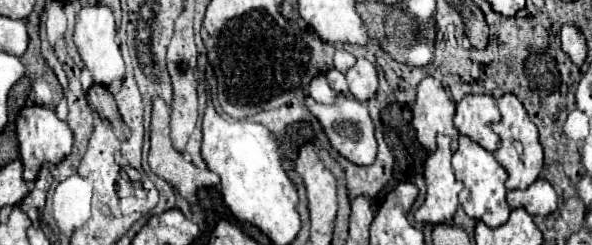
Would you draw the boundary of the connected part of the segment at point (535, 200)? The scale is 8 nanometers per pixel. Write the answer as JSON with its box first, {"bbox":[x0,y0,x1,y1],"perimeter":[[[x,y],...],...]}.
{"bbox":[507,178,557,216],"perimeter":[[[543,178],[535,180],[525,190],[511,190],[507,202],[511,208],[525,208],[531,216],[549,216],[557,210],[557,194]]]}

